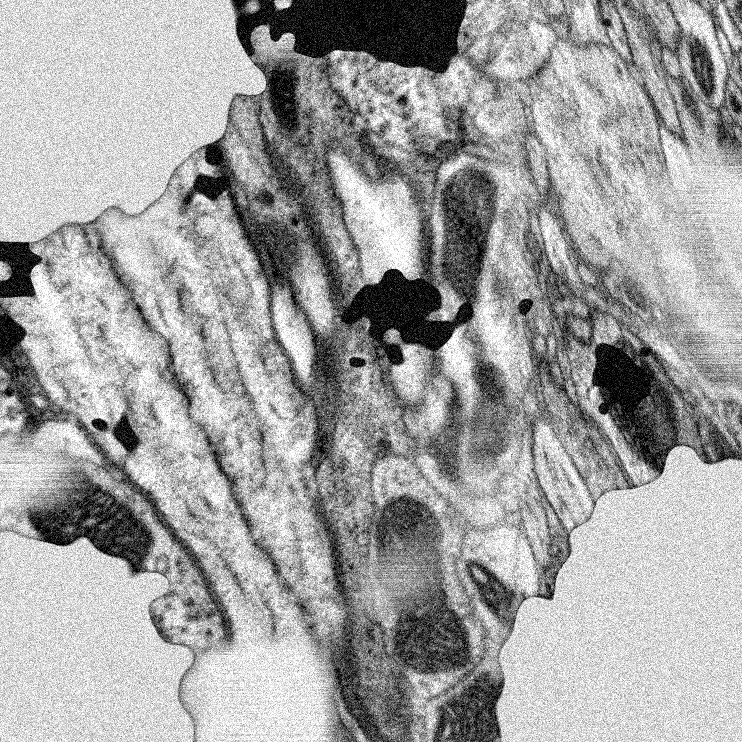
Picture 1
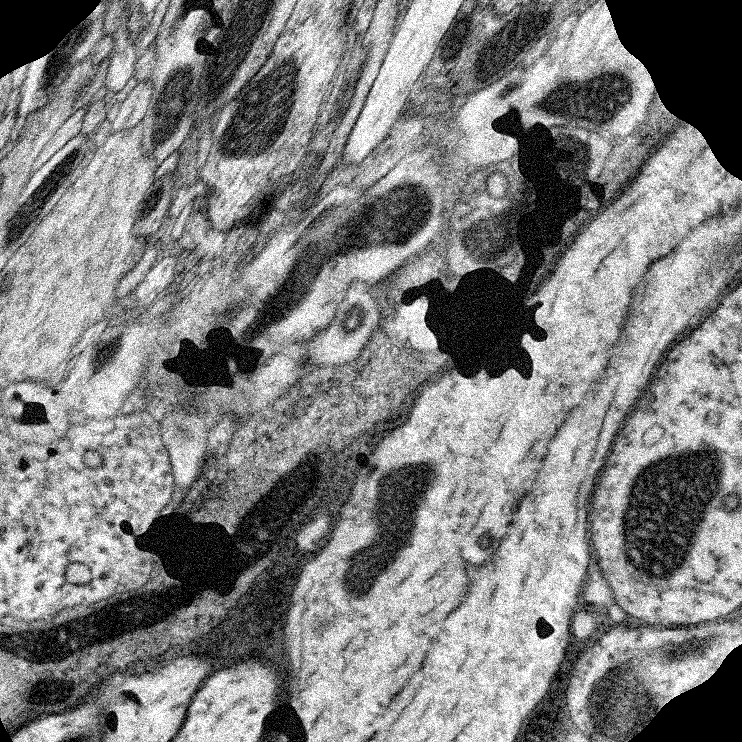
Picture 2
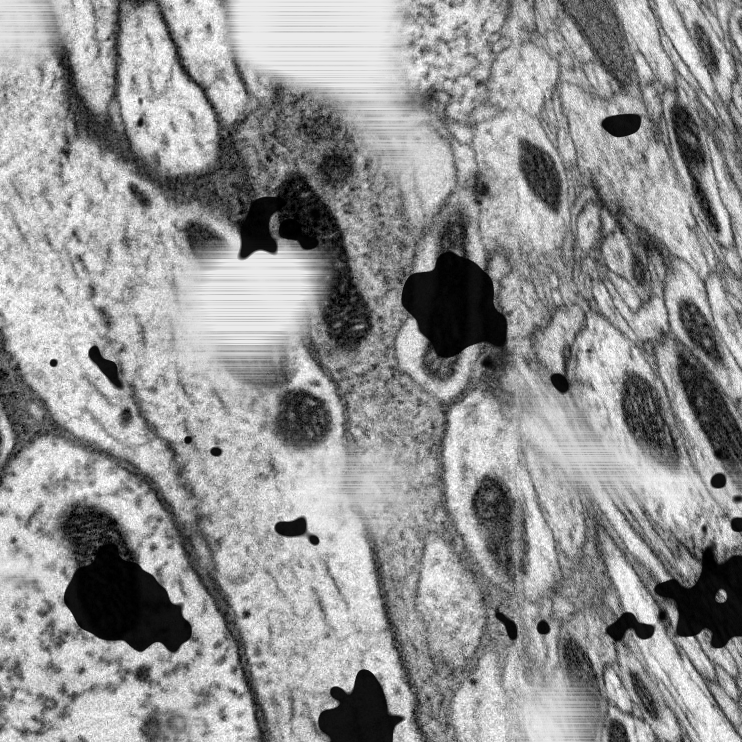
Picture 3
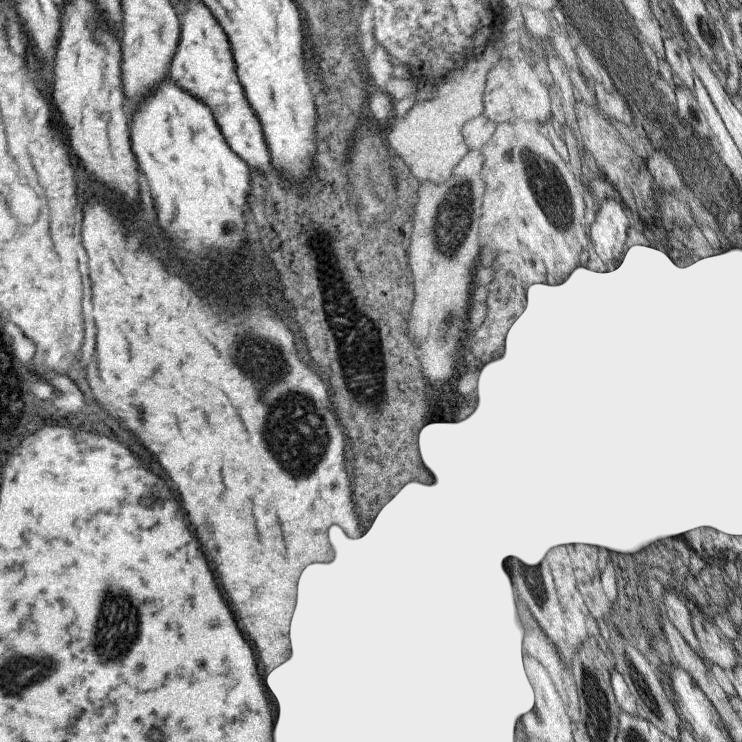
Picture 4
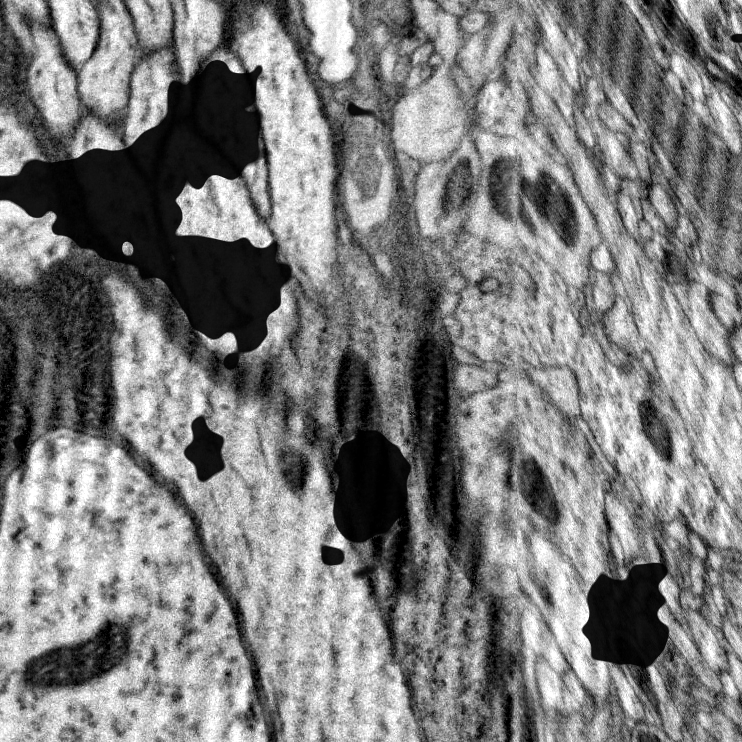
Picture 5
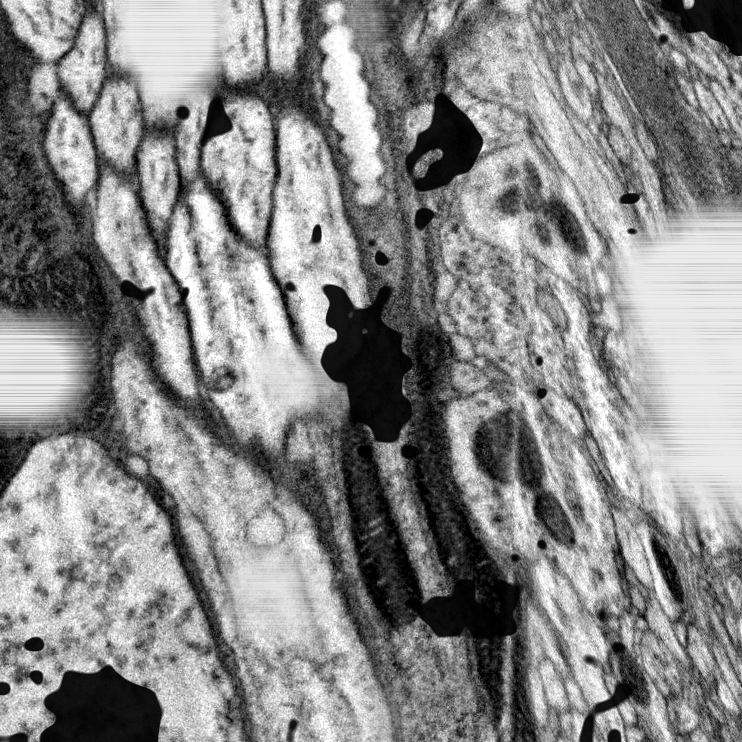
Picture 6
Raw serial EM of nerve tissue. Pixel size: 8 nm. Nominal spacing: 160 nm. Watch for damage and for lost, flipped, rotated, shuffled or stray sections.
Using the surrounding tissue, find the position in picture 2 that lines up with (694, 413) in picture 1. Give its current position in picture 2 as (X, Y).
(231, 77)

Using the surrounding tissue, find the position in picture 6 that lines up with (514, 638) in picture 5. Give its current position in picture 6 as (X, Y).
(507, 642)

